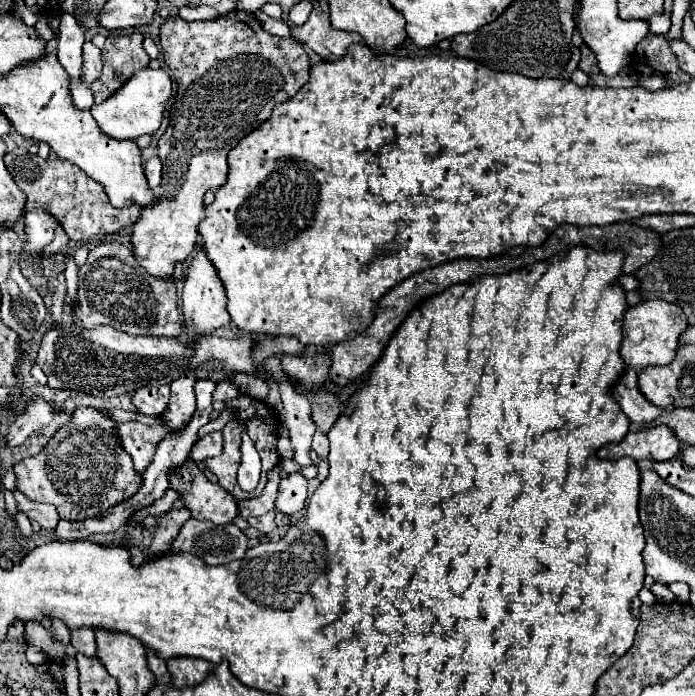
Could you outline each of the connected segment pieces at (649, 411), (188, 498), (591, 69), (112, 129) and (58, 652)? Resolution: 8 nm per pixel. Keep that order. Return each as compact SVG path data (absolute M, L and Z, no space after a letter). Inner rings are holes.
M628 367L628 371L618 381L618 385L616 385L616 401L620 403L620 409L628 415L628 419L632 421L634 427L642 427L644 423L652 423L658 415L670 413L672 409L676 409L674 405L670 405L668 409L660 409L660 407L652 405L640 393L638 375L636 375L634 367Z
M192 459L172 473L170 487L182 495L184 505L190 509L194 519L228 525L238 517L236 499L218 483L210 483Z
M584 43L580 45L580 53L582 53L582 57L580 57L578 67L580 67L584 73L596 73L596 71L598 71L598 65L596 65L596 55L594 55L592 51L588 51L588 47L586 47Z
M142 69L134 73L124 87L118 89L118 93L112 93L106 101L100 105L94 105L90 109L92 117L98 121L100 129L114 137L114 139L136 139L146 133L156 133L160 123L162 123L162 113L164 105L172 93L172 81L162 69Z
M30 621L26 625L26 641L34 647L38 647L40 651L48 653L50 659L62 659L62 645L54 643L52 635L36 621Z

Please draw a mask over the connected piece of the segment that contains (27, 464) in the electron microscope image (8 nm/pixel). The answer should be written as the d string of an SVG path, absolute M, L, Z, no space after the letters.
M80 407L74 413L74 419L66 427L62 427L38 455L22 459L14 465L14 471L18 477L18 491L22 491L32 501L52 503L58 509L60 519L68 521L84 521L88 517L94 517L96 513L104 513L108 507L114 507L132 497L142 483L142 477L136 475L132 467L132 459L126 457L124 449L116 441L114 423L108 421L102 411L92 407Z

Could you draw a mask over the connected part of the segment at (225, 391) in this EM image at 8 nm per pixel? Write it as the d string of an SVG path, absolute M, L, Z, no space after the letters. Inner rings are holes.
M222 381L222 383L218 383L218 387L214 391L214 401L226 401L226 399L232 399L232 397L238 397L238 395L240 395L240 391L236 387Z

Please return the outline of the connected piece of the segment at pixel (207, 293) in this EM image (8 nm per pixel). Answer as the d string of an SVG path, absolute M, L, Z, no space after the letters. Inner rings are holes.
M204 247L194 253L194 257L188 261L186 269L186 283L182 289L182 313L184 313L184 323L186 323L186 333L194 339L198 335L208 335L212 329L228 325L230 315L226 311L226 293L224 293L224 283L220 281L216 267L212 261L208 261L208 255L204 253Z

